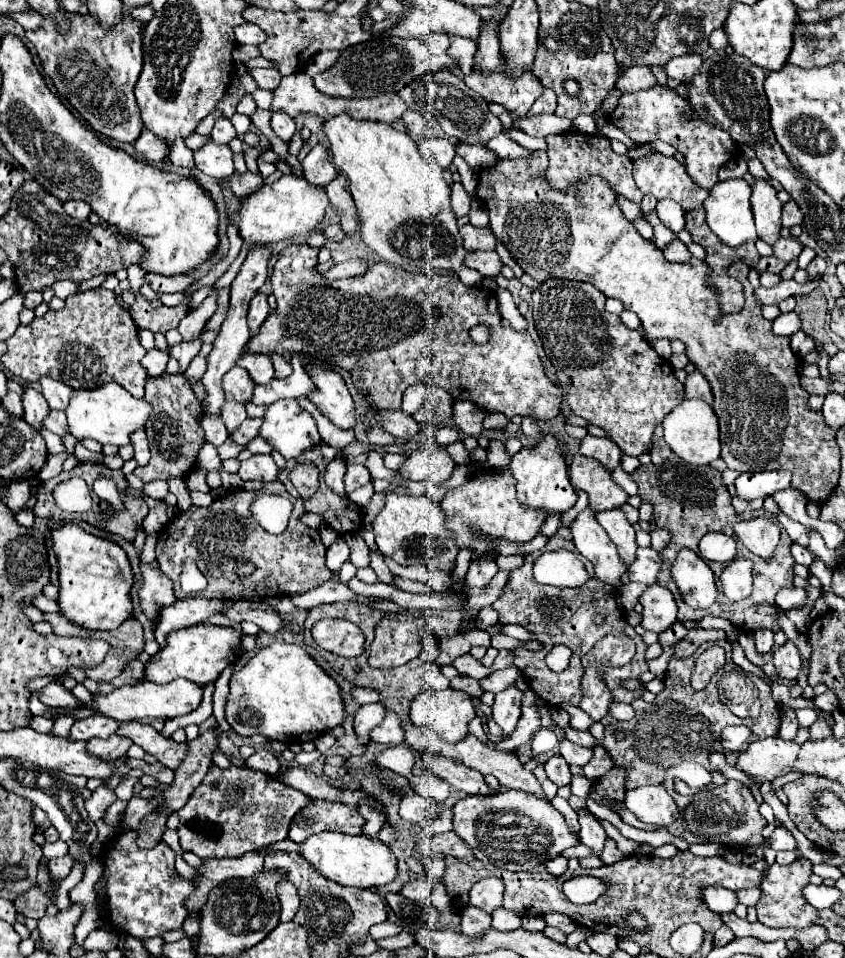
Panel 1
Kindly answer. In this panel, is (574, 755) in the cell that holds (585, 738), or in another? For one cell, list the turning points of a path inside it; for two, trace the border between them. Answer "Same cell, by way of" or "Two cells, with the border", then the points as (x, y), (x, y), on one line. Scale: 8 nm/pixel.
Two cells, with the border (566, 738), (569, 739), (569, 741), (576, 743), (577, 745), (592, 750)

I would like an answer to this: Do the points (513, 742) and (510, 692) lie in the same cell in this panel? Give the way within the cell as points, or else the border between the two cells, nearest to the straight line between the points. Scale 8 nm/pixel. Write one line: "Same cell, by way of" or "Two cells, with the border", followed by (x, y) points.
Two cells, with the border (503, 737), (511, 736), (513, 734), (513, 731), (516, 729), (517, 723), (519, 722), (519, 719), (522, 715), (522, 698), (524, 697), (525, 693)

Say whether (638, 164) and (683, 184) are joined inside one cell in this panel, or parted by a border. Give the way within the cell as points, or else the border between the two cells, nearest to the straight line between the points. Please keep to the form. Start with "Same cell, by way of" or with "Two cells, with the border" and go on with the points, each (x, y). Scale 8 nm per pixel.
Same cell, by way of (660, 182)

